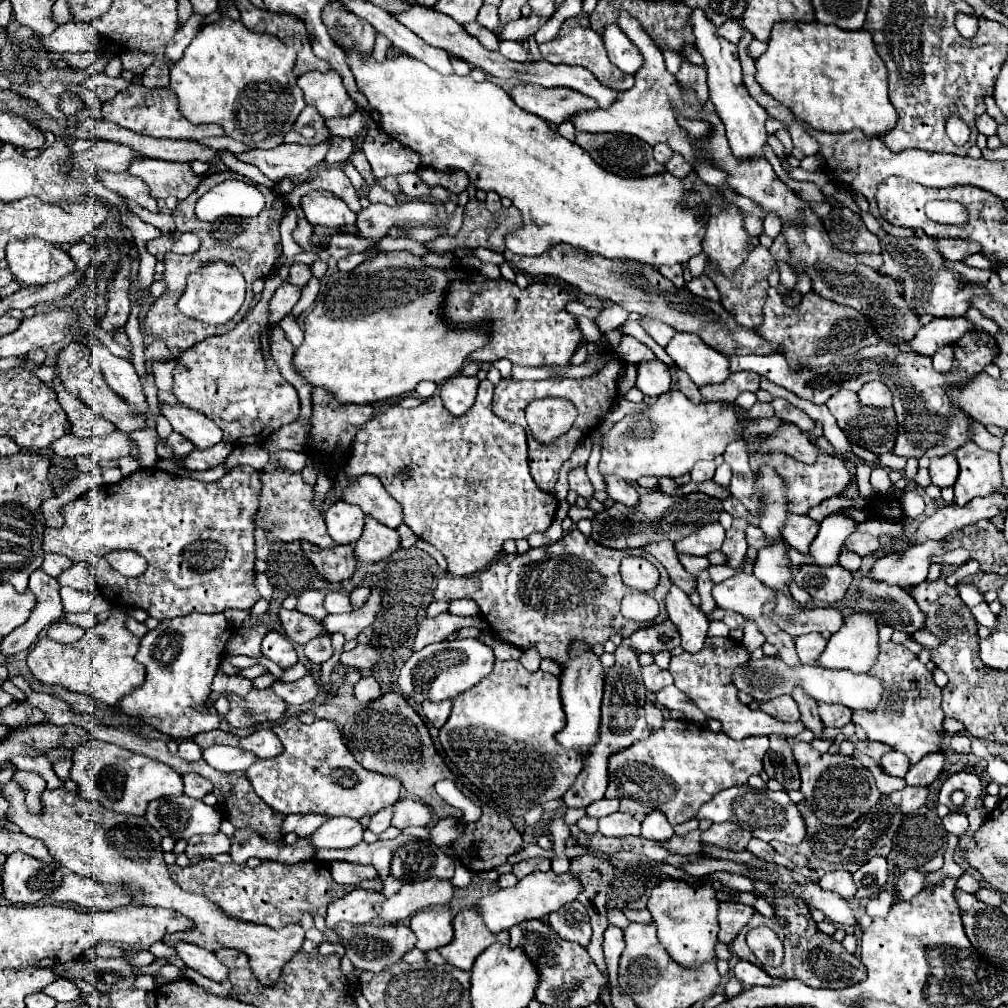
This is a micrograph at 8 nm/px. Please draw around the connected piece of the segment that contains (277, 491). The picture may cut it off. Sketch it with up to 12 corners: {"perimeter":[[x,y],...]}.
{"perimeter":[[289,469],[259,473],[255,525],[331,549],[315,491]]}

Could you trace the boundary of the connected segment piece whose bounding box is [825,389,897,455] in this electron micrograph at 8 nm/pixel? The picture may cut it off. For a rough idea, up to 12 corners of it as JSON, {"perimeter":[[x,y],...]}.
{"perimeter":[[839,389],[825,405],[853,445],[893,451],[893,407]]}

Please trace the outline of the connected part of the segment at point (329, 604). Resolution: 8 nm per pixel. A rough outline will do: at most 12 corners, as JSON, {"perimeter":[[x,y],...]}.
{"perimeter":[[327,593],[325,609],[329,613],[351,613],[349,595]]}

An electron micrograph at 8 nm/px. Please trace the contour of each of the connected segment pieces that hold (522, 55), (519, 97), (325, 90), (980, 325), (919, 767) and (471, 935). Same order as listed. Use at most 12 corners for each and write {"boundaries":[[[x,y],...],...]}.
{"boundaries":[[[501,41],[499,53],[511,61],[529,61],[529,51],[517,41]],[[517,85],[523,111],[561,125],[595,99],[567,87]],[[309,71],[297,79],[305,103],[323,117],[357,111],[341,75]],[[971,307],[965,317],[989,335],[999,333],[999,325]],[[943,753],[911,765],[907,785],[931,785],[943,769]],[[459,911],[453,941],[439,953],[447,963],[469,971],[477,955],[509,931],[487,931],[479,911]]]}

